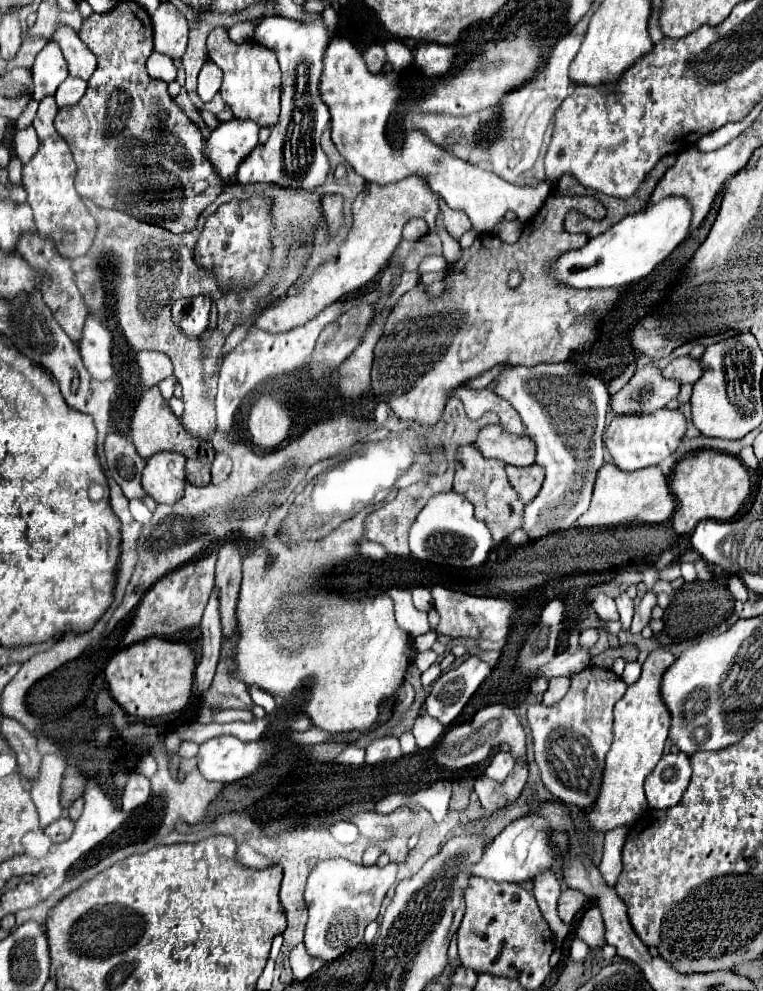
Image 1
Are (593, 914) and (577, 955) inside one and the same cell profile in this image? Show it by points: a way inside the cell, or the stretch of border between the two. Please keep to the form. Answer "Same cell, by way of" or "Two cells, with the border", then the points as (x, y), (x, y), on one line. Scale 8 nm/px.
Two cells, with the border (574, 938), (583, 940), (593, 951)

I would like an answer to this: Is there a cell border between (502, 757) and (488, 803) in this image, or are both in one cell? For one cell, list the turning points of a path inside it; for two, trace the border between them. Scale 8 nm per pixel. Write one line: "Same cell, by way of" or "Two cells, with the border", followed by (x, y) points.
Two cells, with the border (484, 775), (490, 780), (502, 783), (514, 769), (516, 760)

